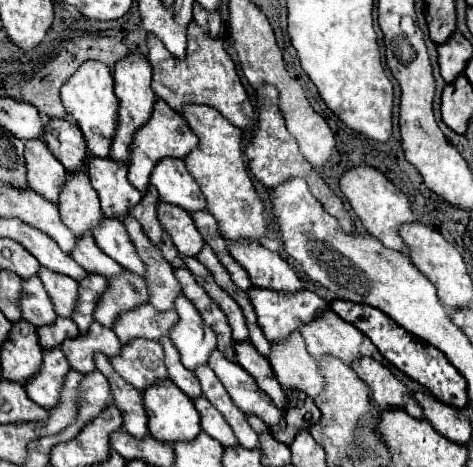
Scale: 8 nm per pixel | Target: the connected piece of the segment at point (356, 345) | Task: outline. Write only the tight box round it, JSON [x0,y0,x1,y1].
[300,310,362,364]

